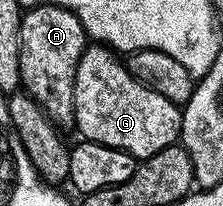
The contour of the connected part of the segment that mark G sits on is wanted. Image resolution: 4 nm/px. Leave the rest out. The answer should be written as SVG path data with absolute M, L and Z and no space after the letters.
M100 42L93 43L84 49L82 58L78 62L78 74L74 86L76 99L75 131L81 132L84 140L93 140L102 146L114 146L118 150L126 150L137 161L142 161L147 156L158 154L167 144L177 143L180 135L181 109L174 102L162 98L154 90L150 90L142 82L138 82L130 74L127 63L112 48Z

